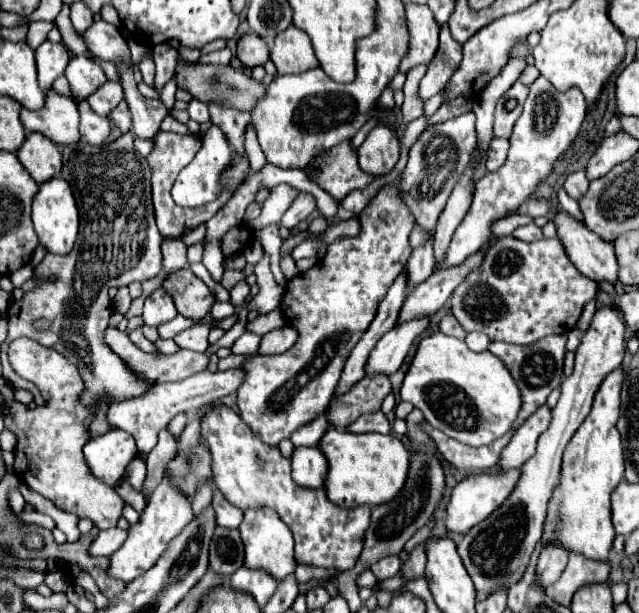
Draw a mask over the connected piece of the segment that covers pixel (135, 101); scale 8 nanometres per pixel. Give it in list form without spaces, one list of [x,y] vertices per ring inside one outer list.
[[[116,63],[116,71],[120,75],[120,83],[124,89],[124,99],[130,107],[132,113],[132,121],[134,121],[134,135],[140,139],[148,139],[154,137],[160,129],[162,119],[170,113],[160,99],[146,99],[140,95],[136,81],[134,81],[134,73],[132,69],[128,69],[126,63]]]

